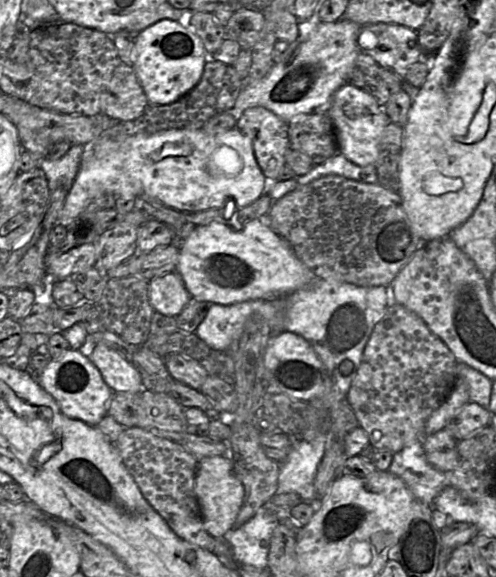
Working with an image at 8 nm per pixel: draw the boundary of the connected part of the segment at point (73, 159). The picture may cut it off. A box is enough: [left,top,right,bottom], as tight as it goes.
[38,144,84,192]

